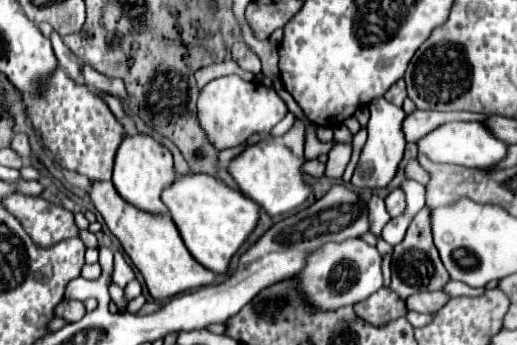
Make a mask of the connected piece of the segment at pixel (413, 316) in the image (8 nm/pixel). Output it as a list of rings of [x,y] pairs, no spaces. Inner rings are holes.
[[[407,310],[406,319],[411,323],[414,328],[419,328],[423,327],[424,325],[427,325],[434,318],[434,315],[436,315],[436,312],[428,313],[427,315],[424,313],[419,314]],[[425,315],[428,316],[430,319],[425,319]]]

